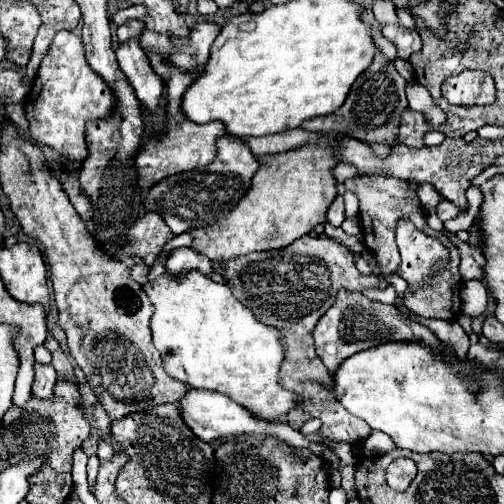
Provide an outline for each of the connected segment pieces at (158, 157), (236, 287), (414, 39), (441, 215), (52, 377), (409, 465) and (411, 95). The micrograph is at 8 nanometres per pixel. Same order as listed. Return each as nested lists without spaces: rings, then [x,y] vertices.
[[[148,55],[150,63],[152,63],[152,69],[162,77],[166,79],[166,73],[168,73],[168,133],[158,139],[158,137],[152,137],[148,139],[148,143],[144,143],[144,147],[140,149],[140,155],[136,157],[136,169],[138,169],[138,175],[140,175],[140,187],[143,192],[147,192],[152,185],[156,185],[158,181],[170,177],[170,175],[176,175],[176,173],[184,173],[188,169],[202,169],[206,165],[210,165],[214,159],[216,159],[216,141],[226,133],[226,125],[216,121],[216,123],[206,123],[206,125],[198,125],[194,121],[190,121],[184,111],[182,111],[182,97],[186,93],[186,89],[198,79],[200,73],[196,71],[180,71],[180,69],[172,69],[172,71],[166,71],[166,67],[156,59],[156,55]]]
[[[304,235],[292,245],[278,251],[252,253],[240,259],[232,259],[226,263],[222,275],[226,277],[236,299],[240,299],[248,309],[252,309],[256,319],[274,325],[284,333],[286,359],[280,371],[280,381],[284,383],[284,387],[296,391],[304,399],[300,411],[288,413],[290,427],[300,429],[304,421],[318,417],[322,421],[318,433],[324,439],[350,445],[362,443],[372,433],[372,429],[368,427],[368,423],[364,423],[364,419],[354,417],[338,401],[336,391],[330,387],[330,373],[314,351],[312,331],[318,319],[330,309],[340,289],[350,293],[362,293],[366,289],[378,289],[382,279],[378,275],[362,275],[354,265],[350,249],[342,243],[332,241],[328,237],[312,235]]]
[[[384,25],[382,35],[396,45],[398,57],[402,57],[402,59],[408,59],[412,53],[420,51],[420,47],[422,47],[420,35],[402,25]]]
[[[442,199],[442,201],[440,201],[440,205],[436,207],[436,213],[438,213],[438,219],[446,221],[446,219],[452,219],[452,217],[456,217],[456,215],[460,213],[460,209],[458,209],[454,203],[450,203],[450,201]]]
[[[34,365],[34,387],[32,395],[38,399],[52,399],[54,395],[54,383],[56,383],[56,373],[52,365]]]
[[[396,459],[386,473],[386,481],[392,489],[404,491],[416,477],[416,463],[412,459]]]
[[[408,83],[406,95],[410,101],[410,109],[422,113],[430,121],[430,125],[438,125],[444,121],[444,113],[432,103],[426,87],[422,87],[418,83]]]

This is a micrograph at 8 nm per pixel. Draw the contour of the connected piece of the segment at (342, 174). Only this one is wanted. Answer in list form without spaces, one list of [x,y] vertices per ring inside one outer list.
[[[338,163],[338,165],[332,169],[332,175],[336,177],[336,181],[338,181],[338,183],[342,183],[342,181],[346,181],[346,179],[354,177],[354,175],[360,175],[360,173],[358,173],[358,171],[356,171],[356,167],[352,167],[352,165]]]

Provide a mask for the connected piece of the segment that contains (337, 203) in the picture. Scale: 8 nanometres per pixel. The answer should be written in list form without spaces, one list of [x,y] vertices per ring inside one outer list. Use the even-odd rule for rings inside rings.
[[[336,195],[334,203],[326,211],[326,221],[332,223],[334,227],[342,225],[342,221],[344,221],[344,201],[342,201],[342,195]]]

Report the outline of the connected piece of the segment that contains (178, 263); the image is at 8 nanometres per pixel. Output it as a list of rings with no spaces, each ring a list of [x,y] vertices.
[[[190,247],[174,249],[166,261],[166,273],[172,277],[180,277],[180,275],[186,275],[190,271],[200,271],[200,273],[210,275],[212,263],[208,257],[200,255],[198,251],[190,249]]]

